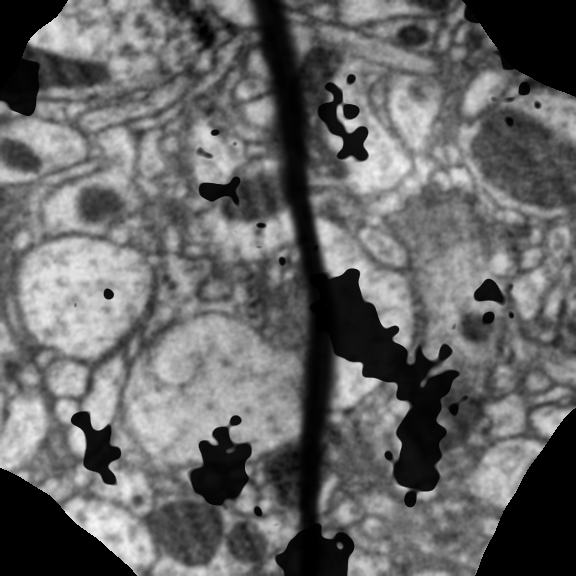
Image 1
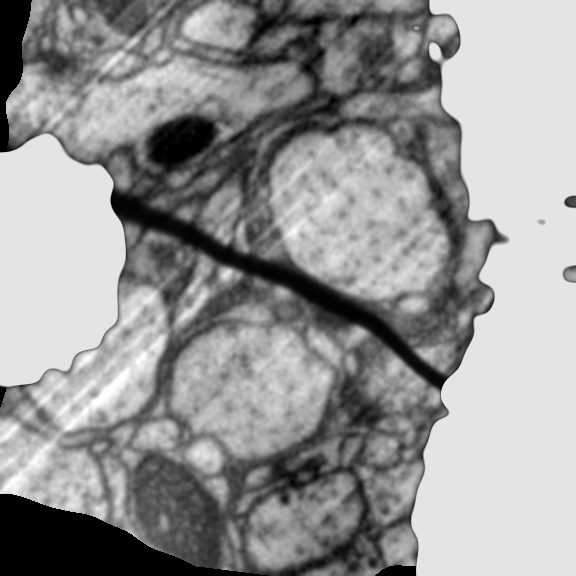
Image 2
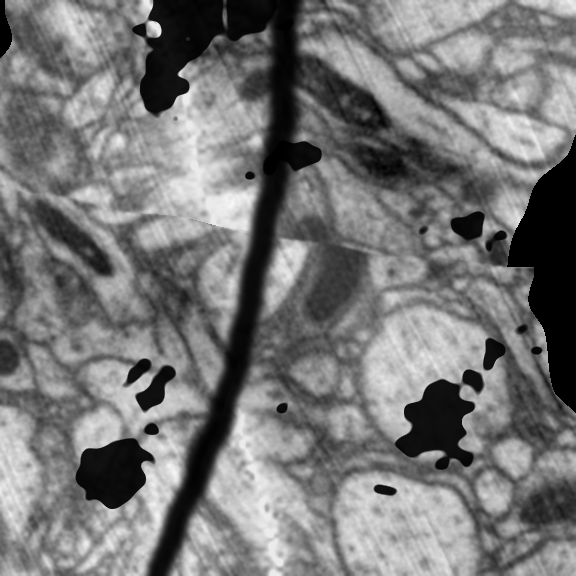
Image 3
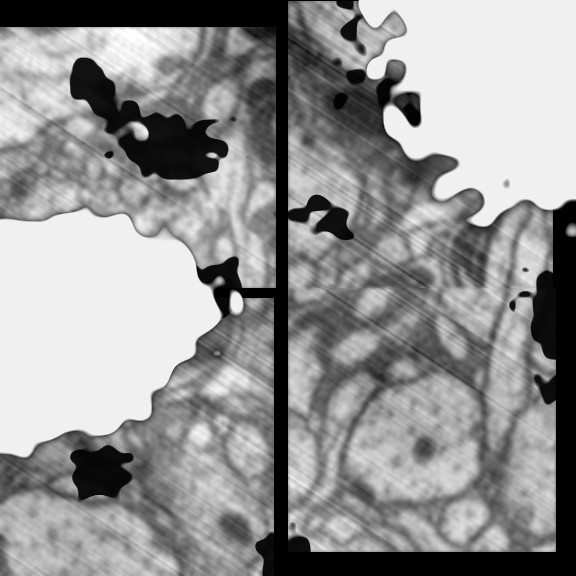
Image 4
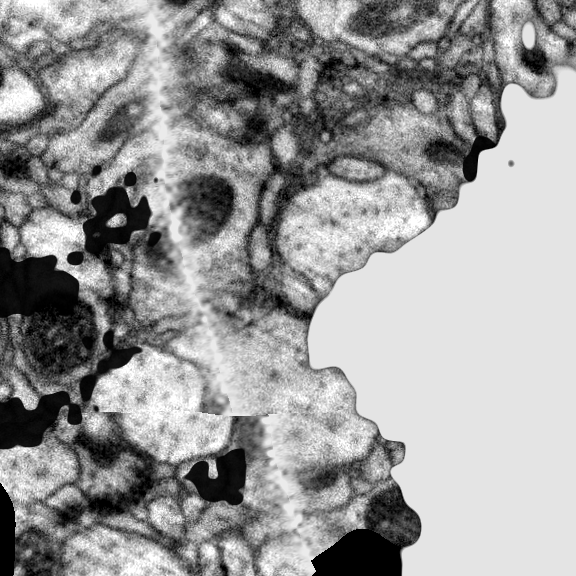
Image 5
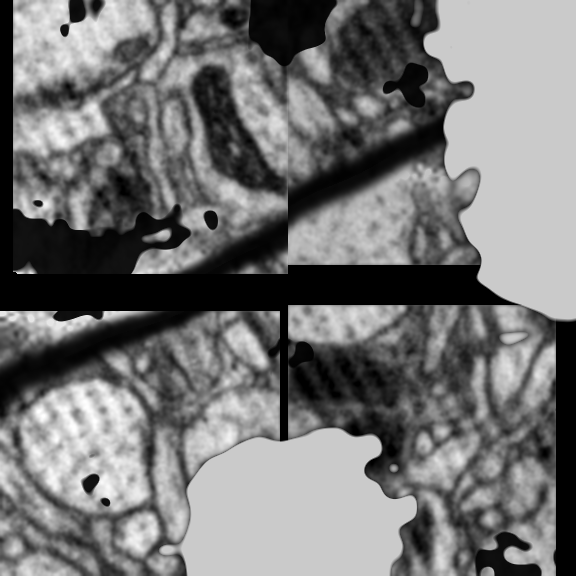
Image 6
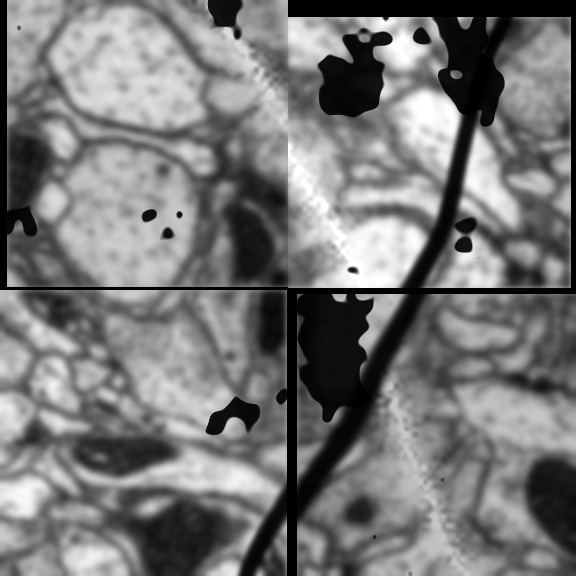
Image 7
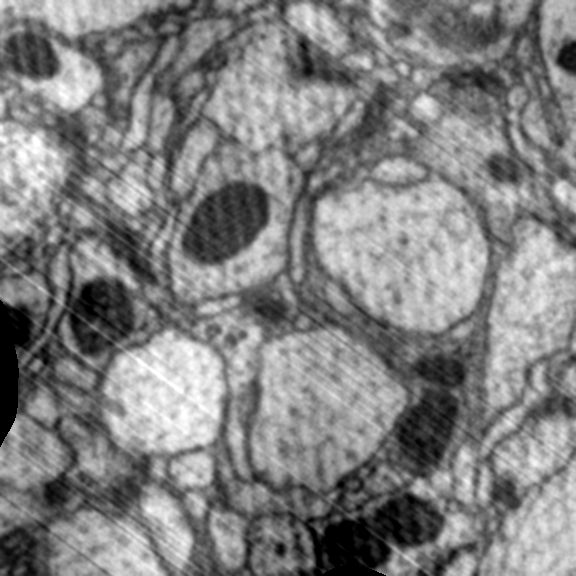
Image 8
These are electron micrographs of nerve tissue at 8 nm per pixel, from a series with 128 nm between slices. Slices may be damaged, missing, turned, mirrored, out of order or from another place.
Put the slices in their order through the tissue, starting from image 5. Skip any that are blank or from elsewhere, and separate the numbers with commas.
5, 8, 1, 6, 4, 3, 2, 7

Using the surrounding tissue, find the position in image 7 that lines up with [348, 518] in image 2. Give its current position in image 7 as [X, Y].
[24, 353]

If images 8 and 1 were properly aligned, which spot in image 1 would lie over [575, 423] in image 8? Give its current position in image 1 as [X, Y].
[390, 557]

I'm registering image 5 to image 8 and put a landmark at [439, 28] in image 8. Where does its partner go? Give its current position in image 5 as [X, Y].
[389, 21]

